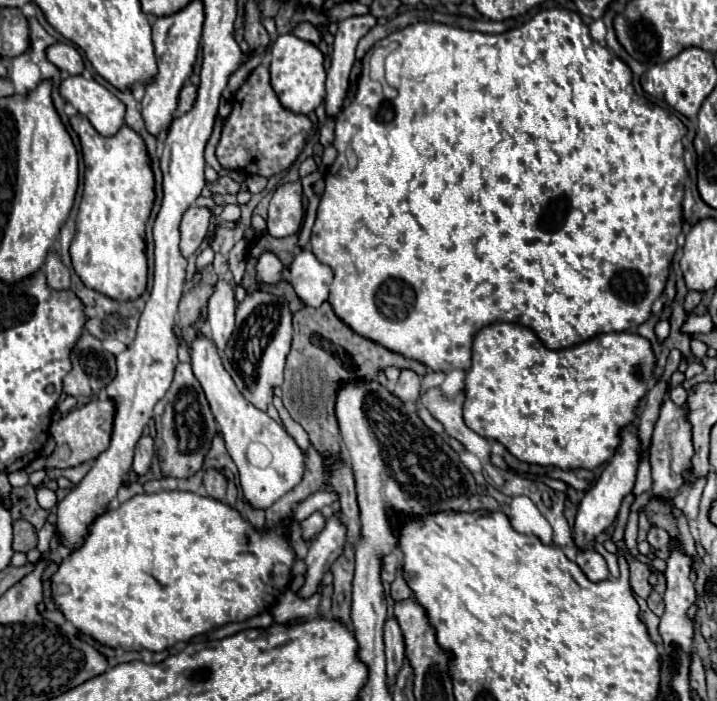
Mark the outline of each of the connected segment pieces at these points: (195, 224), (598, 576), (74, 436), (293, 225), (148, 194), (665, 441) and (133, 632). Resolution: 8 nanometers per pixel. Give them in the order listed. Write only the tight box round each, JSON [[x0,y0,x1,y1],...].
[[180,207,210,257],[576,549,610,581],[46,397,116,469],[268,183,304,237],[70,115,154,301],[650,401,692,499],[50,491,296,653]]

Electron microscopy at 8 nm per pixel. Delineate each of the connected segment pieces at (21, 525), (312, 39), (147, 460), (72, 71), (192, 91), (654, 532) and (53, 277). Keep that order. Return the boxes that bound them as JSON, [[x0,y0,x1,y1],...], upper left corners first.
[[12,519,38,553],[292,23,320,45],[132,435,154,475],[46,43,84,75],[178,83,196,115],[646,527,670,551],[44,251,70,291]]

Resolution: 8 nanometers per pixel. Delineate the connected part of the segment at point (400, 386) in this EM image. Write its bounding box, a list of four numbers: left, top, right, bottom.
[394,369,420,403]

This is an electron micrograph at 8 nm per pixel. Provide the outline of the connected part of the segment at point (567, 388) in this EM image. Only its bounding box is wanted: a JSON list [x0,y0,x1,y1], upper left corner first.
[464,323,656,469]

